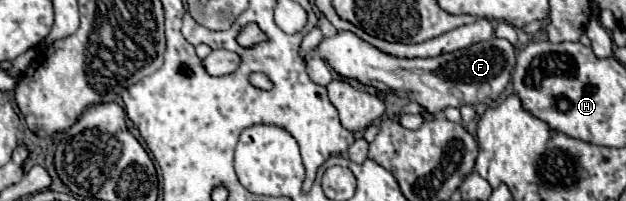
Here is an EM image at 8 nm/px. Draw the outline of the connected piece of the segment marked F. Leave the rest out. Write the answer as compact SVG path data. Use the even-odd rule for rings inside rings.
M336 33L334 37L322 39L318 53L332 69L336 69L338 75L372 85L380 91L392 91L398 97L420 103L430 113L440 113L444 107L494 101L508 85L516 65L514 47L506 39L498 37L430 59L398 59L378 51L352 33Z

